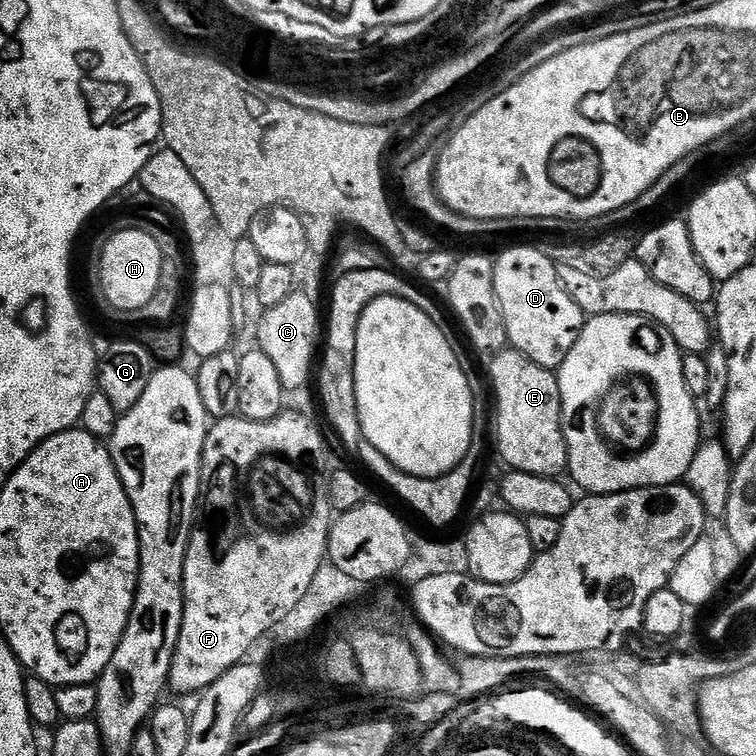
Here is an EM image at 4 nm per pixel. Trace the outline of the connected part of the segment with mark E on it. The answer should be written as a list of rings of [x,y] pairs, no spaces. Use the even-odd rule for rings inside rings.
[[[509,346],[492,360],[492,388],[496,391],[496,448],[513,472],[559,477],[568,466],[564,422],[560,418],[560,391],[556,372],[530,362]]]

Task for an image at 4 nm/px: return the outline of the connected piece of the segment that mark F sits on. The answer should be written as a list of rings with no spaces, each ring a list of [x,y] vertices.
[[[285,410],[280,415],[269,420],[247,420],[245,416],[227,416],[224,420],[215,421],[208,429],[208,437],[204,443],[202,466],[200,467],[200,502],[198,515],[192,525],[192,536],[188,540],[188,553],[184,567],[184,617],[182,630],[178,638],[178,646],[174,650],[174,658],[170,666],[168,682],[171,691],[193,692],[199,694],[204,689],[226,674],[228,668],[243,661],[246,650],[250,650],[261,634],[266,634],[274,622],[282,622],[294,606],[298,606],[302,594],[310,590],[310,582],[314,582],[314,574],[326,562],[328,554],[328,535],[332,529],[334,509],[332,496],[328,492],[328,477],[330,463],[328,464],[328,448],[324,445],[324,436],[300,412]]]

